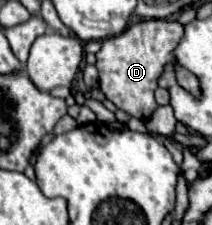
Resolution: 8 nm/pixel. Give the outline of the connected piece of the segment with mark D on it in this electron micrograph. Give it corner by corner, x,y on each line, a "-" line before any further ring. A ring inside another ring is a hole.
148,19
130,25
116,37
102,41
102,49
96,53
96,67
100,71
100,89
118,109
132,117
148,121
158,107
154,91
158,79
164,73
166,63
172,63
174,49
184,35
184,25
176,19

